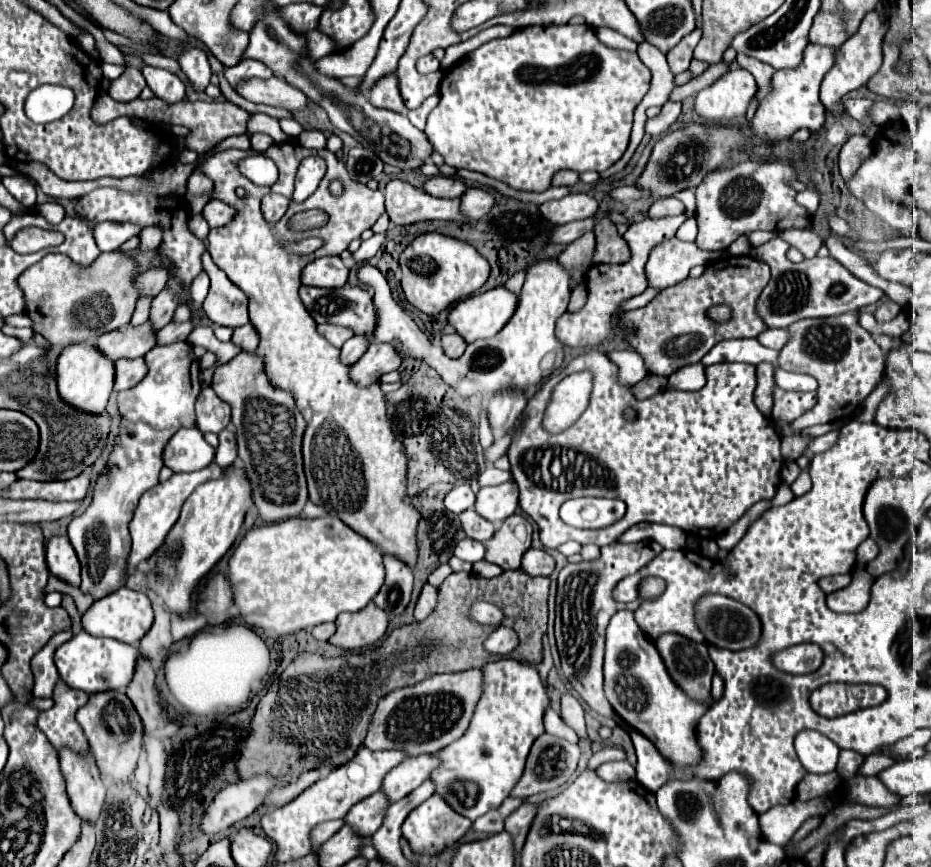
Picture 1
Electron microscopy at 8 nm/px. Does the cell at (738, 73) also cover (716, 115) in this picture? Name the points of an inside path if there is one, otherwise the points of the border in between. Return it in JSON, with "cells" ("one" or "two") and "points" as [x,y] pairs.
{"cells":"one","points":[[734,92],[722,105]]}

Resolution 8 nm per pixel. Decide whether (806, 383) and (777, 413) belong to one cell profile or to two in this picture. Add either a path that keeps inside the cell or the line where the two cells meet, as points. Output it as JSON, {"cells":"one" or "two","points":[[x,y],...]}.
{"cells":"two","points":[[775,385],[778,385],[780,388],[789,391],[809,392],[816,390]]}

